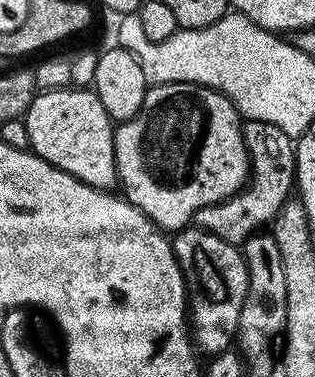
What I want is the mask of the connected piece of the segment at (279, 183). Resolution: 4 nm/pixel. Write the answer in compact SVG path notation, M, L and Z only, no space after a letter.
M246 119L243 122L243 139L247 158L251 162L251 173L247 185L231 198L195 213L193 226L204 230L226 242L242 244L246 238L260 233L275 221L277 212L288 198L292 197L295 185L295 142L281 128L265 124L265 120Z

